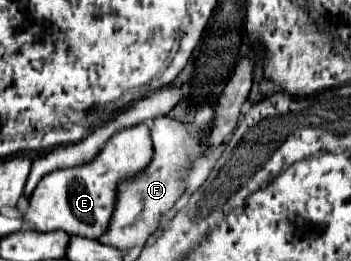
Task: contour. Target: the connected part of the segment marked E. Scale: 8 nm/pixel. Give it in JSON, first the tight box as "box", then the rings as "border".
{"box":[24,124,154,238],"border":[[[140,124],[114,134],[92,162],[46,174],[30,196],[30,206],[24,212],[24,220],[32,222],[40,232],[64,230],[72,236],[76,234],[84,238],[100,238],[112,220],[118,184],[122,180],[130,180],[134,174],[140,174],[140,170],[150,164],[152,152],[154,148],[148,124]]]}

